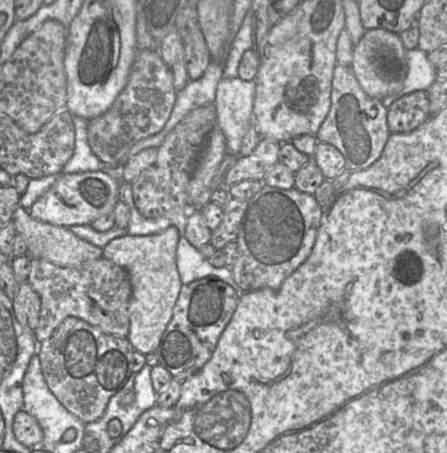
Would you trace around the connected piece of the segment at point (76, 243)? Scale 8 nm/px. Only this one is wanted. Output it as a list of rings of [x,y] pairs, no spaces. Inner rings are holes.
[[[20,205],[14,211],[12,221],[17,234],[20,234],[26,242],[30,258],[45,259],[63,267],[76,267],[84,262],[99,259],[103,256],[101,248],[80,239],[68,227],[59,227],[36,220]]]

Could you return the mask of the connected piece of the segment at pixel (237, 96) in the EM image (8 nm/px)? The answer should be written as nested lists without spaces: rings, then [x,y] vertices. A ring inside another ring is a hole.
[[[223,77],[216,89],[216,126],[226,139],[227,154],[239,156],[242,139],[254,125],[255,82]]]

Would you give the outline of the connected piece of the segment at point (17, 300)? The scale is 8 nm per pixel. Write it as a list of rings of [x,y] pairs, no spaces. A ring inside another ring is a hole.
[[[27,282],[19,284],[16,296],[12,300],[17,320],[28,332],[34,333],[40,316],[40,298]]]

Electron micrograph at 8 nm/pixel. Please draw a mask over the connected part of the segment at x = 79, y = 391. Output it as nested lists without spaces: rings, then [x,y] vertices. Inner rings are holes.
[[[75,317],[64,319],[47,340],[38,344],[41,371],[50,392],[84,424],[100,419],[110,398],[129,380],[133,353],[127,338],[105,333]]]

